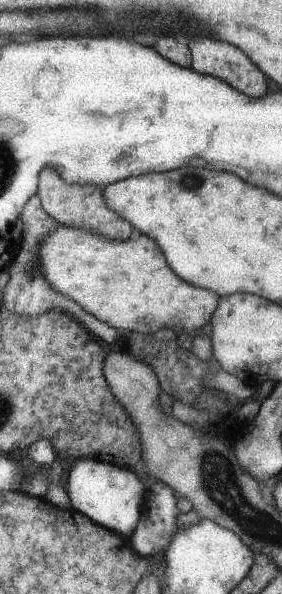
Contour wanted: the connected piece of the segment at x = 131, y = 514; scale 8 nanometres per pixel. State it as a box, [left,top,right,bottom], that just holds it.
[65,457,144,536]

